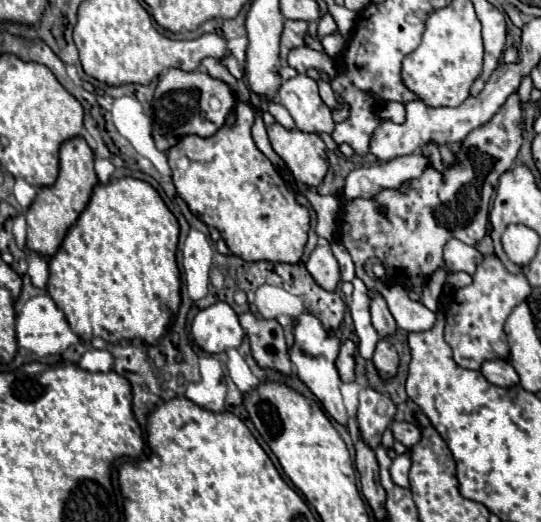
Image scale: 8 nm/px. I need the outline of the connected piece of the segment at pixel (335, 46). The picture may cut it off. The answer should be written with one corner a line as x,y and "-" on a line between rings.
335,31
334,33
325,36
321,40
321,44
324,48
324,52
328,56
333,57
344,49
346,41
338,31

